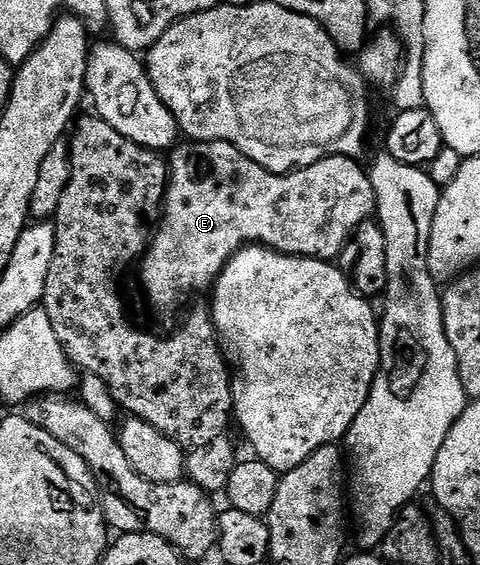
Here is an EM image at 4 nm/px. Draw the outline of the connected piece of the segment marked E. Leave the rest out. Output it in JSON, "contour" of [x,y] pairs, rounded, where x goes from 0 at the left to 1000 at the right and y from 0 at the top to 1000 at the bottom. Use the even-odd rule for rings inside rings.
{"contour":[[[450,246],[438,253],[417,250],[379,251],[358,262],[348,287],[352,292],[352,329],[344,333],[340,379],[333,395],[323,404],[323,414],[290,465],[290,474],[294,473],[294,501],[302,506],[302,515],[310,520],[313,533],[335,550],[356,549],[375,529],[390,527],[400,515],[429,513],[427,517],[433,517],[450,503],[454,490],[460,487],[460,478],[475,469],[481,453],[513,434],[560,437],[567,444],[577,444],[585,451],[627,451],[635,458],[675,458],[679,462],[700,460],[700,451],[719,435],[723,439],[729,435],[735,412],[748,396],[763,393],[785,370],[781,335],[769,319],[767,301],[758,294],[750,296],[742,280],[723,274],[679,274],[656,292],[604,303],[592,310],[577,310],[571,303],[558,303],[554,296],[544,296],[531,285],[523,285],[523,278],[515,278],[490,257]]]}

